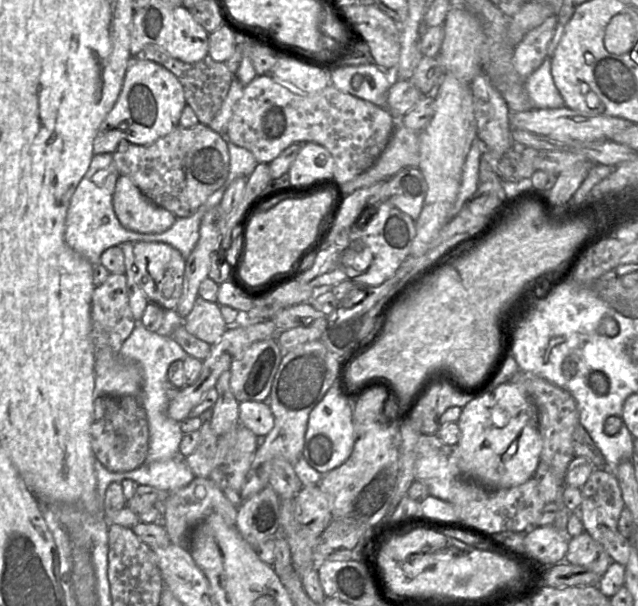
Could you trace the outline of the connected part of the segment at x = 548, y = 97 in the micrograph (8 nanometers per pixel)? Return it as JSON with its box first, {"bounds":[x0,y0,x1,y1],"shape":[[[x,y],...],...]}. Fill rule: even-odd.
{"bounds":[525,58,565,109],"shape":[[[550,58],[544,60],[538,69],[525,79],[525,89],[533,109],[565,107],[564,101],[553,82]]]}

